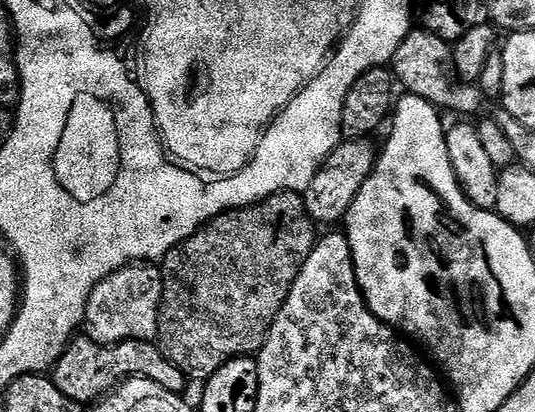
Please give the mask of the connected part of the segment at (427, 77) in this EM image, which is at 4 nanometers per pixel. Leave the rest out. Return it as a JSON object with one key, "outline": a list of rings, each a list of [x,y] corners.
{"outline":[[[413,27],[392,56],[390,68],[395,75],[399,88],[404,93],[413,93],[426,99],[431,105],[445,107],[449,105],[456,113],[465,113],[465,118],[472,119],[475,113],[483,111],[486,100],[475,84],[455,83],[452,68],[453,46],[434,35],[429,29]]]}

